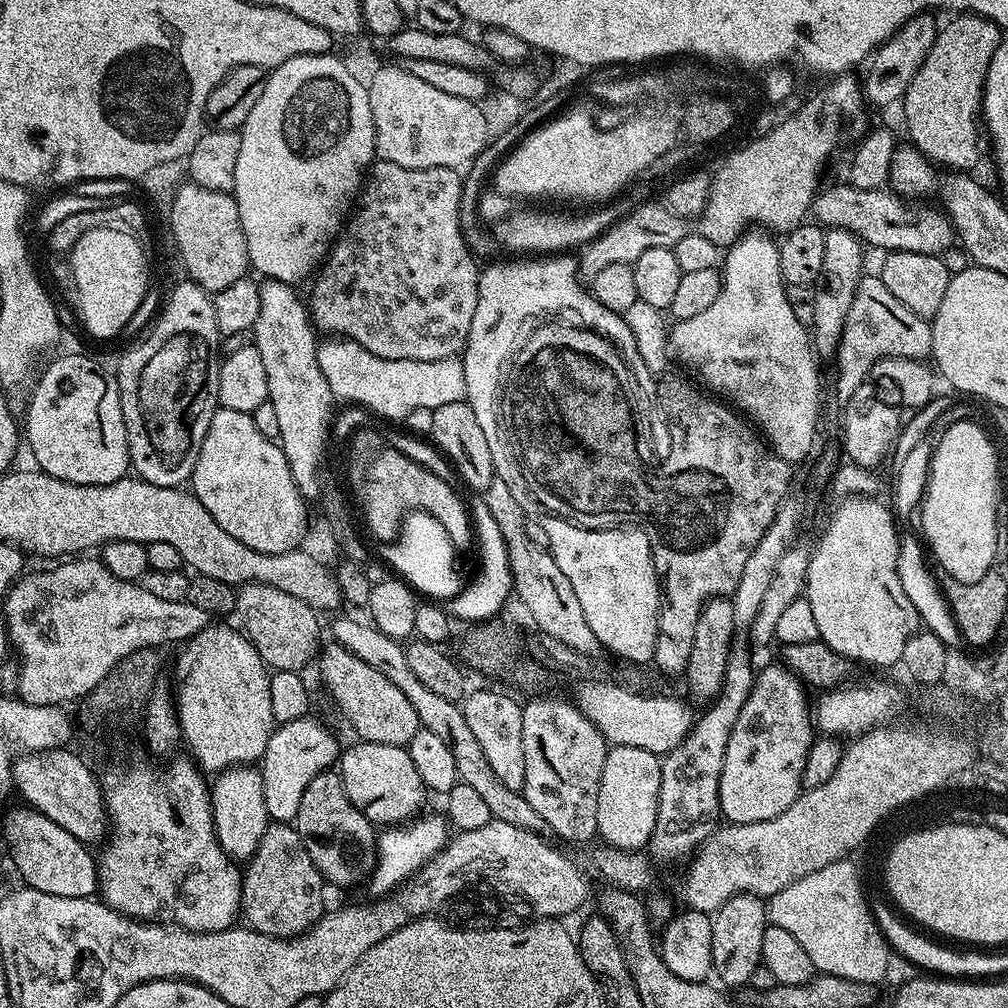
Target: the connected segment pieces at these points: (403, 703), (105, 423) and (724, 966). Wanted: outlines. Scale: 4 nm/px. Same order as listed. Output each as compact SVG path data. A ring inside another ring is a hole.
M336 641L328 644L321 649L318 658L320 672L331 696L359 735L357 737L361 741L374 741L380 745L407 747L410 738L420 728L413 703L407 701L406 694L394 682L356 654Z
M60 356L44 373L39 373L28 403L26 444L32 447L35 467L62 482L86 486L102 486L125 479L130 472L126 422L122 418L122 402L115 375L88 356Z
M743 892L730 898L717 912L711 913L711 918L710 950L715 979L720 979L725 989L750 985L750 974L754 974L762 963L762 934L766 934L770 923L765 901L750 892Z

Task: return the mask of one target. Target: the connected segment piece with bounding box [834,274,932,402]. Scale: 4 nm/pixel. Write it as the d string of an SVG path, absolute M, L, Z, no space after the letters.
M864 274L858 282L853 306L845 320L841 342L834 357L836 363L836 396L847 402L866 383L866 374L887 356L905 356L911 360L924 360L932 355L932 326L914 310L902 306L880 280L879 275Z

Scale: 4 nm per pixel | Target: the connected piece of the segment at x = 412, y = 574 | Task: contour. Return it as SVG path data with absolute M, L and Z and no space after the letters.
M411 512L405 516L400 528L400 535L395 541L389 541L382 552L385 560L397 571L395 572L401 579L407 580L413 589L421 595L426 594L428 598L434 600L449 600L461 591L464 580L456 571L456 555L458 549L450 538L442 524L432 515L425 512Z

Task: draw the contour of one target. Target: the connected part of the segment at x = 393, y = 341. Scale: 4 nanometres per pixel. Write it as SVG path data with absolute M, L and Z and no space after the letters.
M377 159L366 173L362 191L354 204L354 215L345 223L341 233L336 237L331 252L319 265L312 284L312 304L310 300L310 316L315 327L321 333L331 334L336 338L358 342L370 354L378 358L391 360L413 360L414 362L438 362L451 360L463 353L470 334L470 322L474 322L474 310L478 310L478 282L481 269L476 268L473 249L463 238L462 226L459 222L459 208L462 206L464 181L461 173L455 168L438 166L437 168L407 168L398 166L398 162Z

